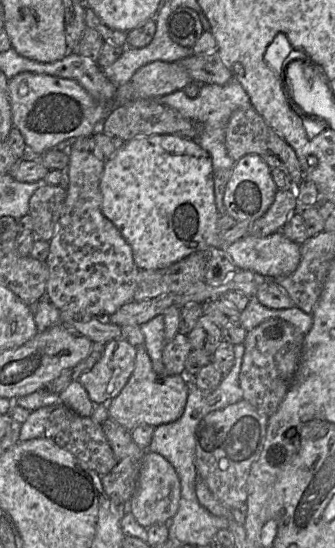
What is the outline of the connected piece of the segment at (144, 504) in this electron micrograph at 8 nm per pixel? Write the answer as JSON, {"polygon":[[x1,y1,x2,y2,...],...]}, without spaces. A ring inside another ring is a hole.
{"polygon":[[147,451,141,463,136,490,129,501,130,512,146,529,158,523,169,524,179,507,180,490,174,467,162,455]]}

